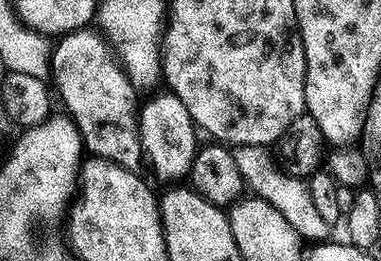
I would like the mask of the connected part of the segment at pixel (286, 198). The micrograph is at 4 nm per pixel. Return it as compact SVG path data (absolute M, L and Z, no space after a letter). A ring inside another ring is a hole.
M245 145L235 150L234 156L247 188L266 204L272 204L301 238L309 237L309 242L312 243L323 242L327 238L324 236L330 233L330 226L318 215L318 210L314 207L314 199L310 199L307 184L300 177L293 176L279 165L280 170L276 166L275 159L268 152L267 148L258 145Z

